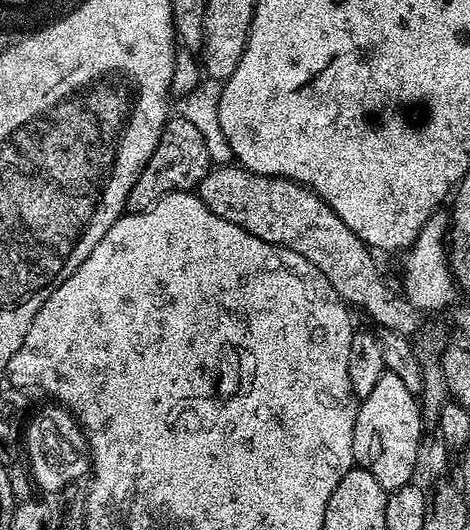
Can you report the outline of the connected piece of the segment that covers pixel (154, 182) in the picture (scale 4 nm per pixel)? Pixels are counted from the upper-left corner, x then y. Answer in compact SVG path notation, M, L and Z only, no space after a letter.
M178 116L168 117L157 140L157 148L153 148L153 156L149 156L145 168L137 176L129 192L127 210L132 214L140 214L167 194L176 194L179 190L194 191L211 169L213 163L209 148L205 148L205 139L202 138L201 132L197 132L197 128L189 124L189 120Z

